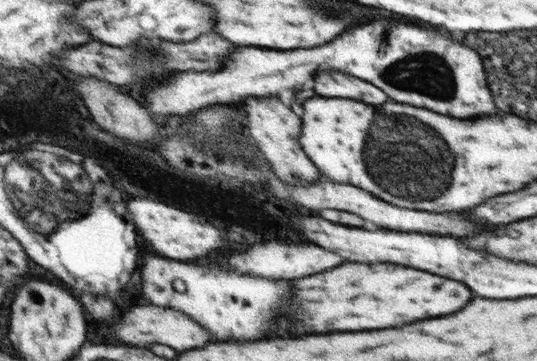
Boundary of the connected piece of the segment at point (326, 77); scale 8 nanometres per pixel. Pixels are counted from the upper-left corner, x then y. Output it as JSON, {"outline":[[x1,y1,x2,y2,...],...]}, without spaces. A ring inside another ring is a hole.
{"outline":[[320,70,320,74,316,74,314,78,314,88,312,88,318,96,326,96,326,98,350,98,350,100,358,100,358,102,368,102,368,104,382,104,386,102,386,96,382,90,378,90,376,86,358,80,350,74,342,74,336,70]]}

